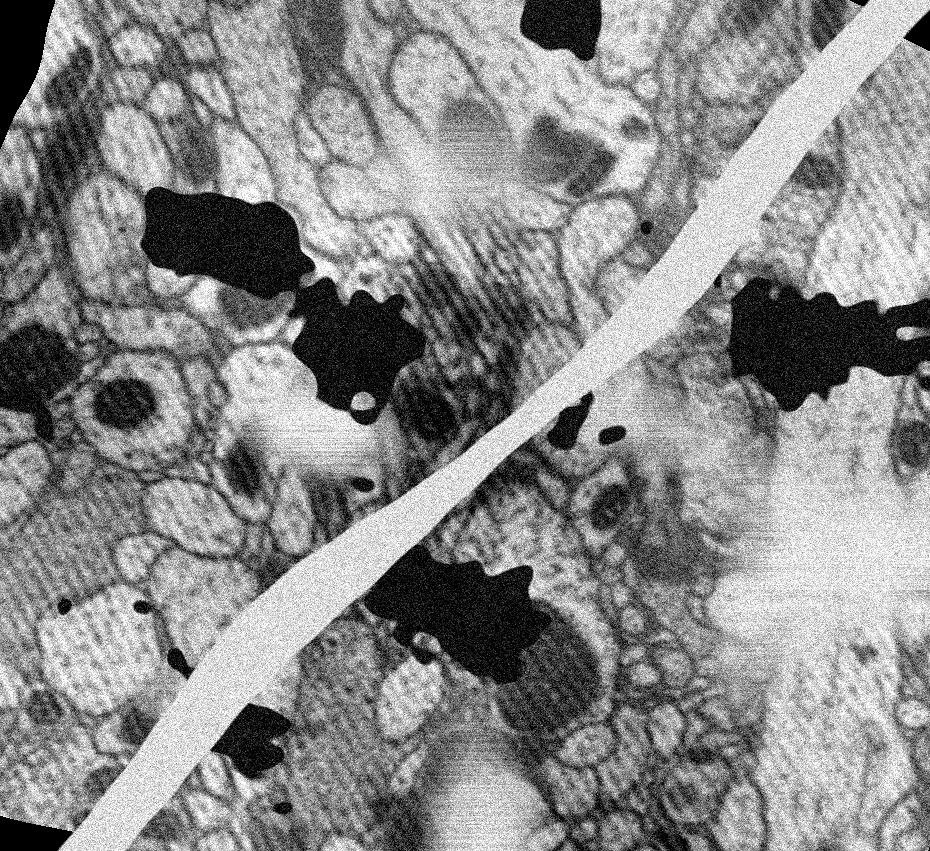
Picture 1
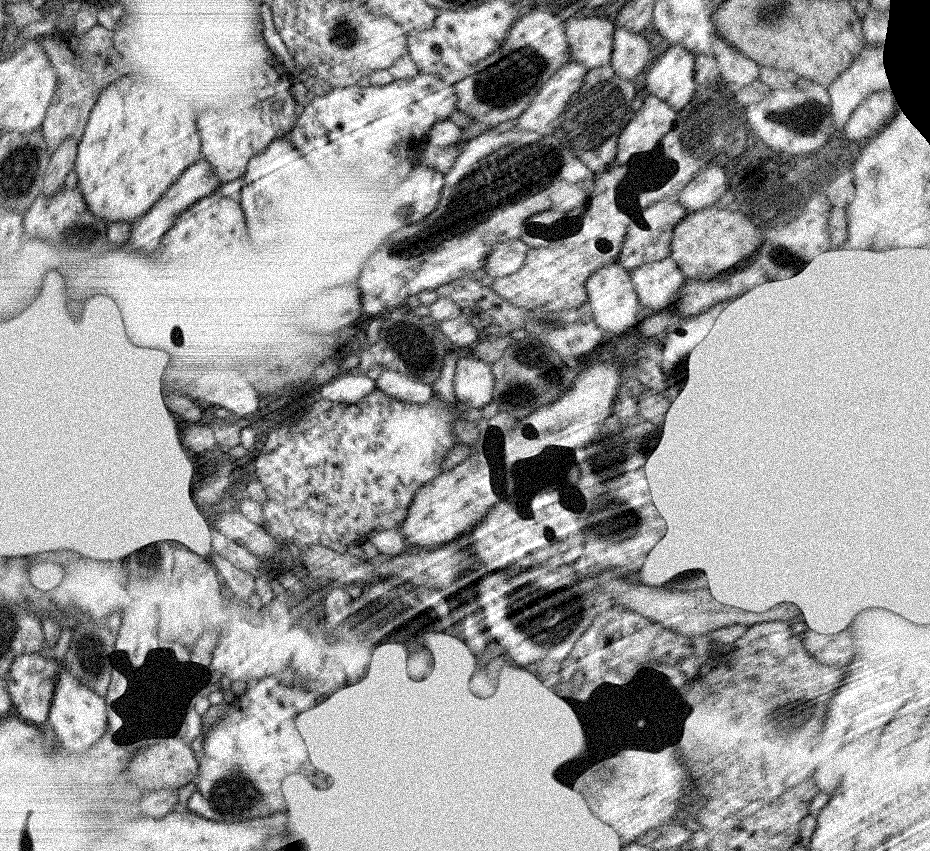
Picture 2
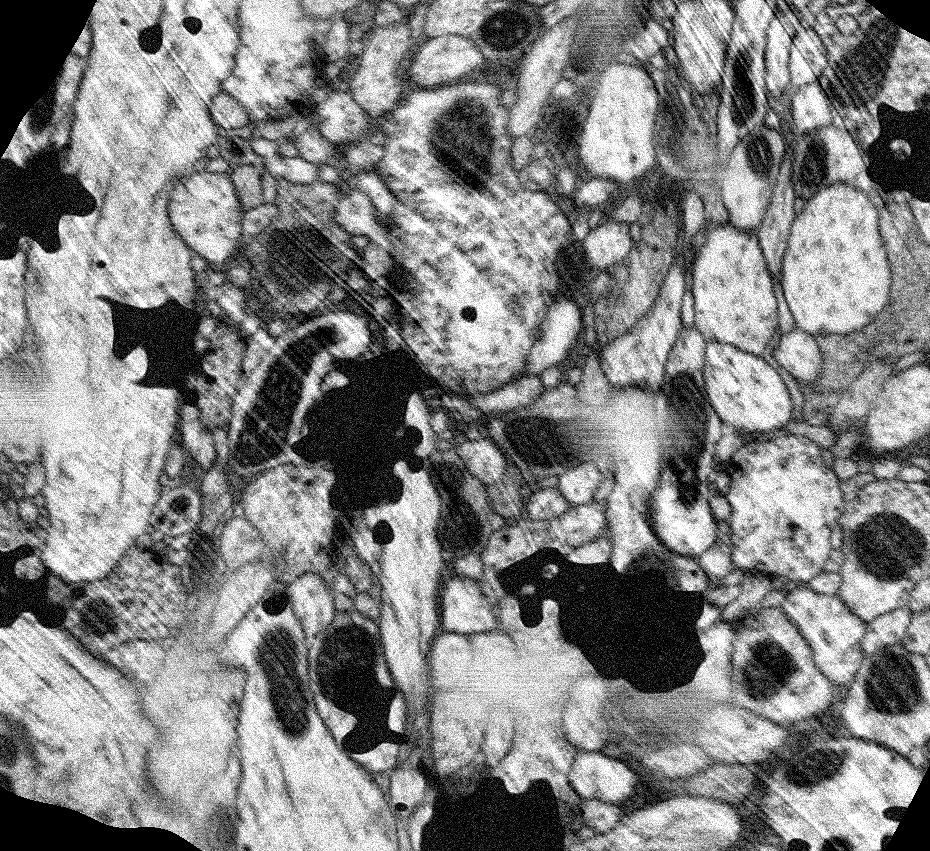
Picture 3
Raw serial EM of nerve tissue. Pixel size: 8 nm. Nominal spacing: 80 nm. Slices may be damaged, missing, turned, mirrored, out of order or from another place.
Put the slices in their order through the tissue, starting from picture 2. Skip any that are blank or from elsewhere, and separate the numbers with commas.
2, 3, 1

